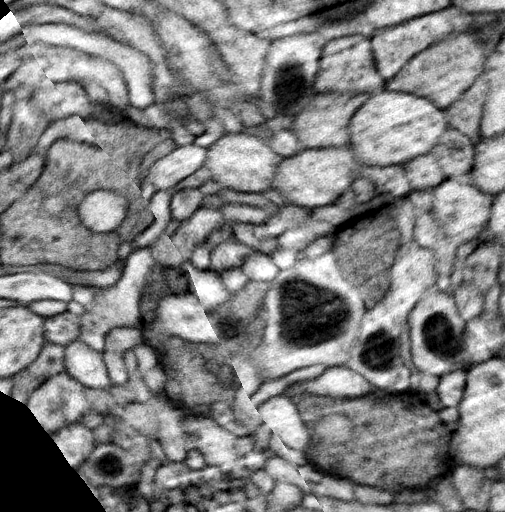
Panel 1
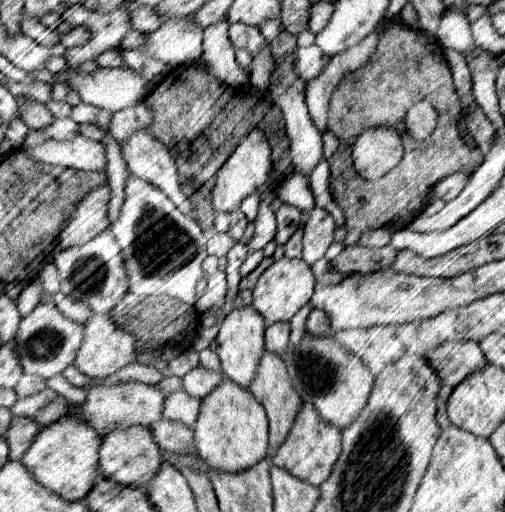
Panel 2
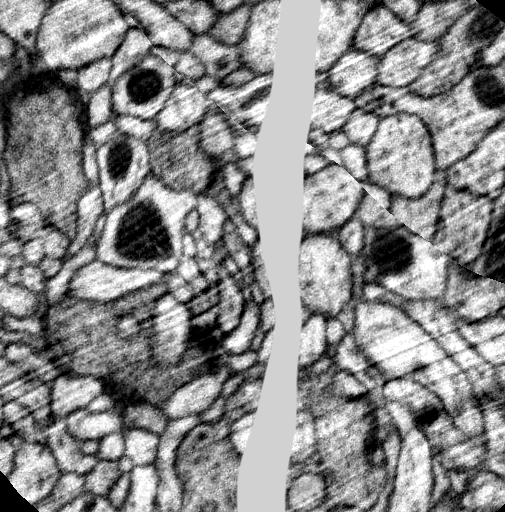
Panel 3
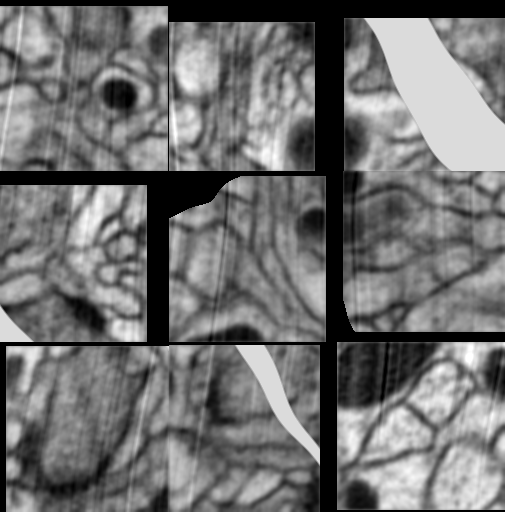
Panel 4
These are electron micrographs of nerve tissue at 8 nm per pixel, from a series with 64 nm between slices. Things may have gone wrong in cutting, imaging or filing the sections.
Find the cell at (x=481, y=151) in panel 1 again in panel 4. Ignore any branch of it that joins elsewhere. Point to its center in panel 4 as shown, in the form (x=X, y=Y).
(x=494, y=231)

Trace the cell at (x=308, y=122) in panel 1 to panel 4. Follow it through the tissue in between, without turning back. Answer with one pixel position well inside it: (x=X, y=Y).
(x=479, y=416)

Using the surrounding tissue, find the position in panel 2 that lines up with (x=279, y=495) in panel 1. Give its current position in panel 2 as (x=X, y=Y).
(x=36, y=109)

